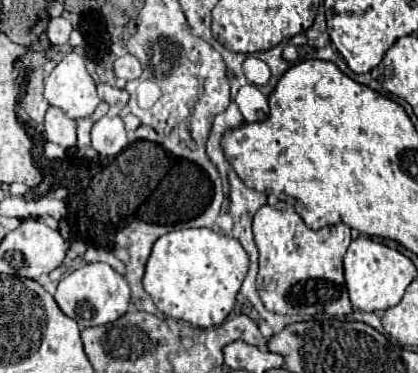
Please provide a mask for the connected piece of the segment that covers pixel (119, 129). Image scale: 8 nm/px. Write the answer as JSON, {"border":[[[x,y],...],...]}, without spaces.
{"border":[[[101,117],[91,129],[91,147],[103,157],[117,157],[127,147],[127,133],[121,117]]]}

